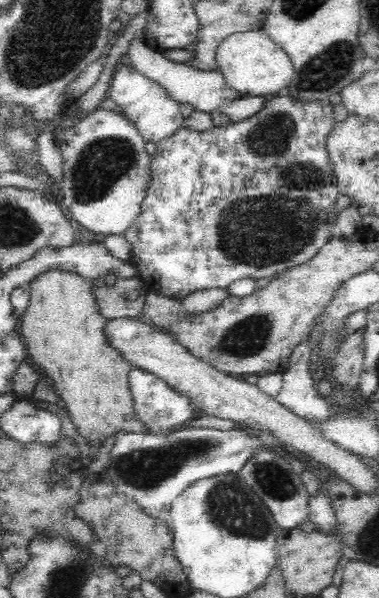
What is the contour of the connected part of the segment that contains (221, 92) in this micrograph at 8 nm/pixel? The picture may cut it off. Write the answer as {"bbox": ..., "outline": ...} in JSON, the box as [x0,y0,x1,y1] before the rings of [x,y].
{"bbox":[130,39,266,124],"outline":[[[134,39],[130,42],[130,59],[132,66],[142,71],[150,80],[157,82],[176,103],[190,103],[194,110],[200,112],[221,112],[230,118],[232,124],[248,120],[261,110],[266,104],[265,99],[259,96],[244,97],[235,93],[228,86],[224,75],[218,70],[200,70],[186,63],[170,61],[157,51],[148,46],[144,40]]]}

